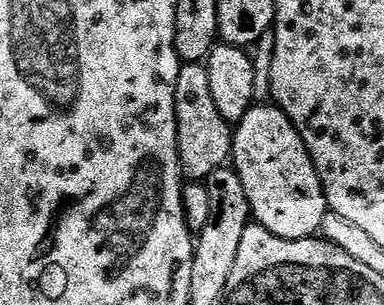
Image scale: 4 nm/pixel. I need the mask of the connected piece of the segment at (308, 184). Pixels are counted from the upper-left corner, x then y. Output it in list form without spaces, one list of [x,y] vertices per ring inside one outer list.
[[[256,103],[246,111],[246,115],[235,126],[232,135],[230,161],[246,191],[248,208],[255,224],[266,227],[266,231],[287,241],[302,241],[311,238],[315,234],[312,232],[316,228],[317,232],[325,224],[324,216],[329,216],[330,210],[318,171],[310,159],[306,143],[302,143],[290,119],[275,104]]]

